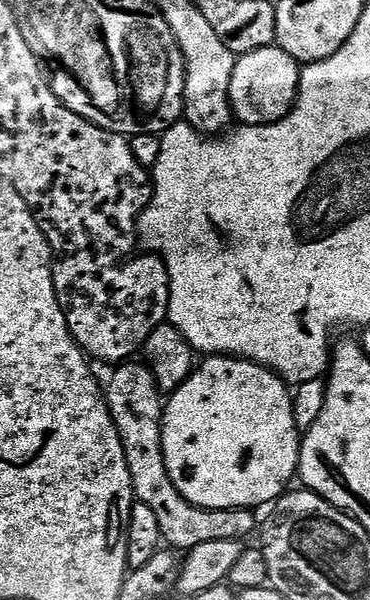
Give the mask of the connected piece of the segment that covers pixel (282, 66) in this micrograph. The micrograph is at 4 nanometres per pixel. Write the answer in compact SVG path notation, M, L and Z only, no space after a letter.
M278 46L253 50L238 57L231 75L229 94L234 119L243 126L272 124L291 113L299 93L301 65Z

